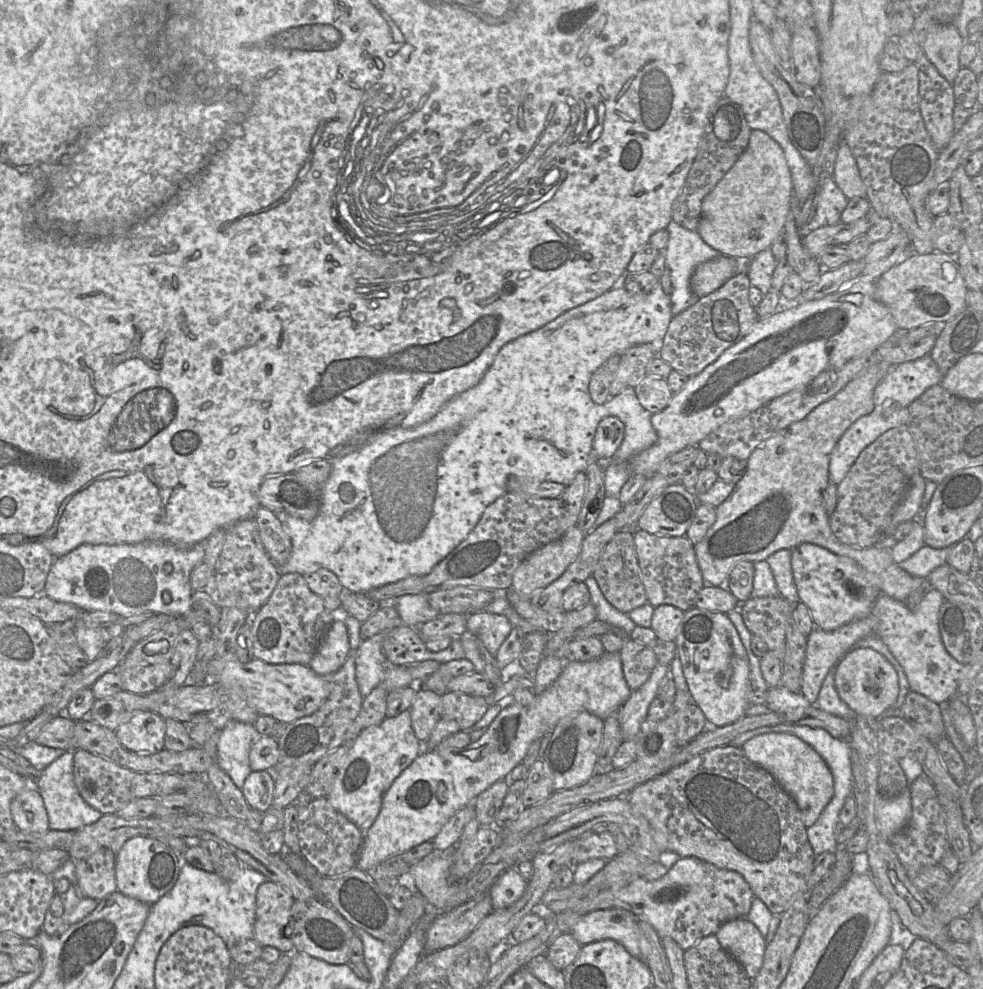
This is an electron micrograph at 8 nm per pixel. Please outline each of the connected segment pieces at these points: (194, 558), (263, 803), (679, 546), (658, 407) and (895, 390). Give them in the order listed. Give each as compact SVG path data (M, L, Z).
M157 540L135 544L82 544L55 558L42 594L58 602L74 604L86 612L101 610L127 617L142 613L185 615L192 609L190 573L204 556L205 542L190 547Z
M275 767L250 772L241 788L250 807L265 813L272 806L276 777Z
M638 529L633 533L640 576L647 603L653 607L672 605L686 612L694 607L695 599L704 586L695 546L684 536L660 536Z
M645 376L635 387L636 396L651 414L661 412L669 404L673 392L663 377Z
M931 356L901 363L892 368L873 392L873 411L858 418L839 438L829 460L829 481L838 485L847 475L860 453L886 431L904 425L910 404L928 388L939 384L944 376Z

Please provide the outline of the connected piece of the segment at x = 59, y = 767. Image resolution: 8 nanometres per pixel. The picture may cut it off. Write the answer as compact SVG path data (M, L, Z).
M65 751L44 770L39 772L35 787L40 792L47 810L51 830L77 831L90 825L103 815L81 797L73 778L73 752Z

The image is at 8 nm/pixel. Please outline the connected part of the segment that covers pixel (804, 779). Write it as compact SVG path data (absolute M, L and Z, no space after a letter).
M764 733L746 741L741 749L753 763L769 771L798 805L804 825L811 827L834 793L832 773L823 758L807 743L789 733Z

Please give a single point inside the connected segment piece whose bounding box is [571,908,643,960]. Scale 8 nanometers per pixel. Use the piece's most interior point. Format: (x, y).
(621, 925)

